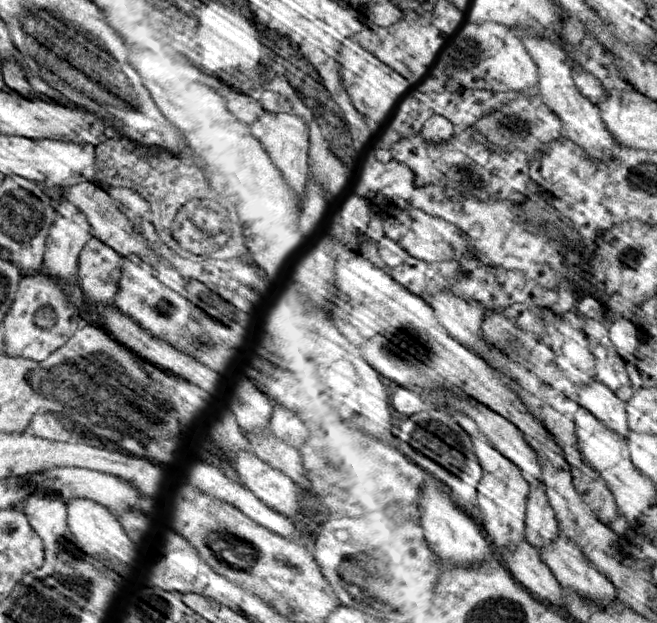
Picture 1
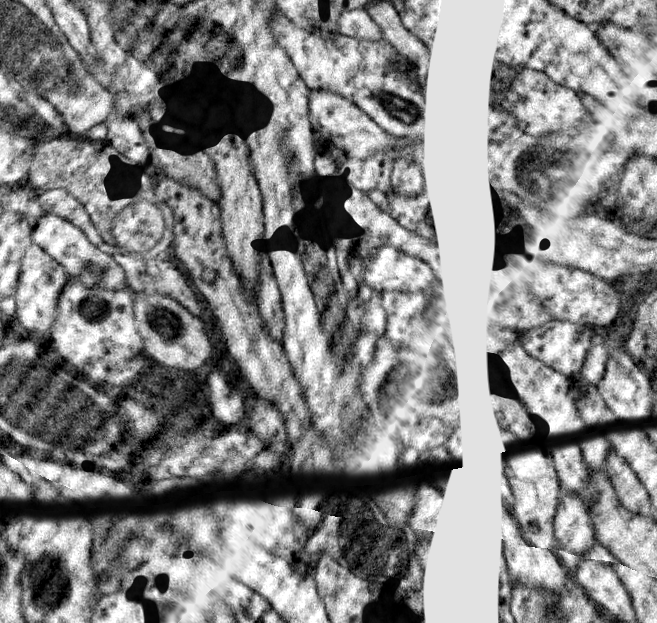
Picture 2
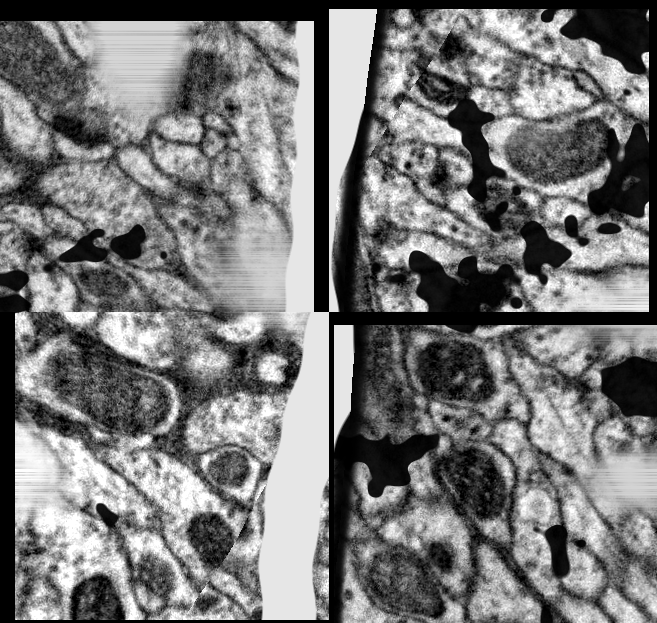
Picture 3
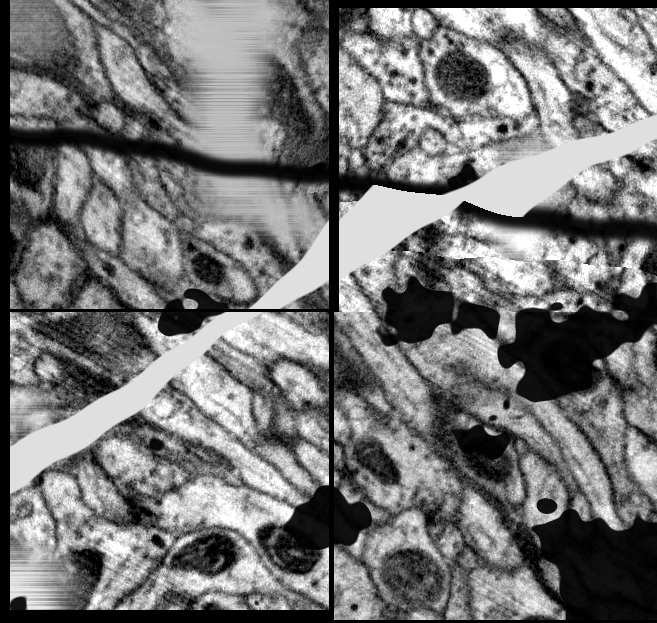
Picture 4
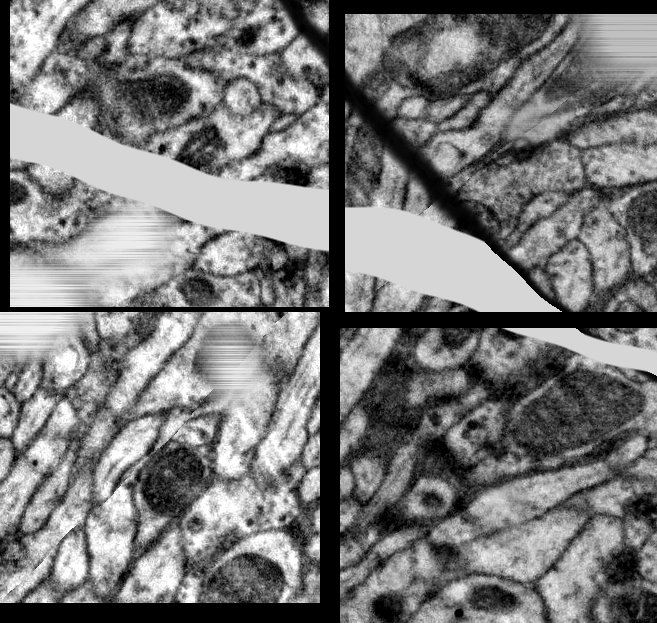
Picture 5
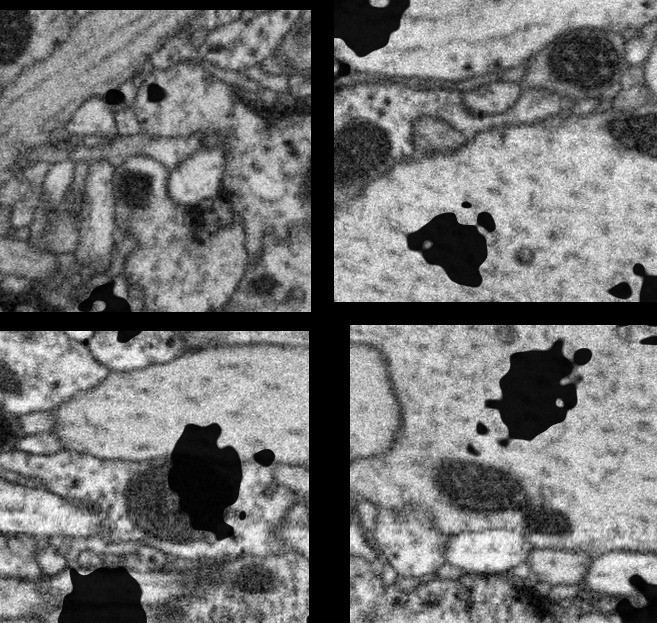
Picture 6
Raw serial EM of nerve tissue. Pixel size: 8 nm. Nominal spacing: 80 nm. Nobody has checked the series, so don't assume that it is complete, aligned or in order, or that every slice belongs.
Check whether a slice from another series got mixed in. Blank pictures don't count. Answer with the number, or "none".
6

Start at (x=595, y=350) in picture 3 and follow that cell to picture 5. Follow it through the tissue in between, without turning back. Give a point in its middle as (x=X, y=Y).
(x=114, y=318)

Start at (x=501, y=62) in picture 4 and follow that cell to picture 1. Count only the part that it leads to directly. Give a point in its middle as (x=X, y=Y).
(x=482, y=56)

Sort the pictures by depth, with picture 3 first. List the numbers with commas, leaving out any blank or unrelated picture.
3, 2, 5, 1, 4

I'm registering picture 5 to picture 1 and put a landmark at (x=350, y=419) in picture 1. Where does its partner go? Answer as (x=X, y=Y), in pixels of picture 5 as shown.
(x=250, y=450)

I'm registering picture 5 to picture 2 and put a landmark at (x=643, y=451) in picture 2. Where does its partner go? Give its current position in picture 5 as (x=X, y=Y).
(x=27, y=474)

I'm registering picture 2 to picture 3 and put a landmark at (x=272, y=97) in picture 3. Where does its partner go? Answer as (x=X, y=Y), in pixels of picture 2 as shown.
(x=268, y=74)

